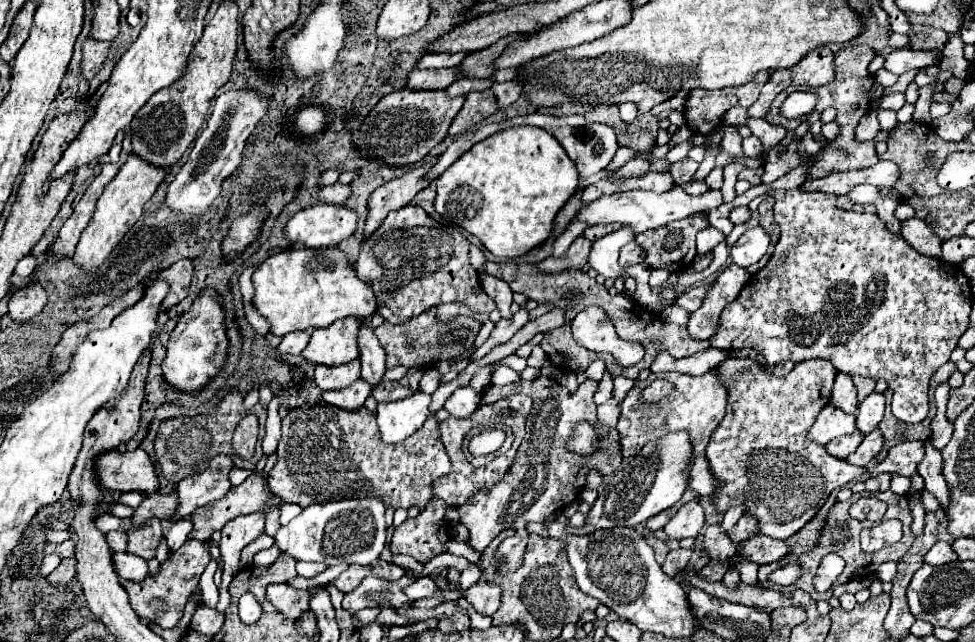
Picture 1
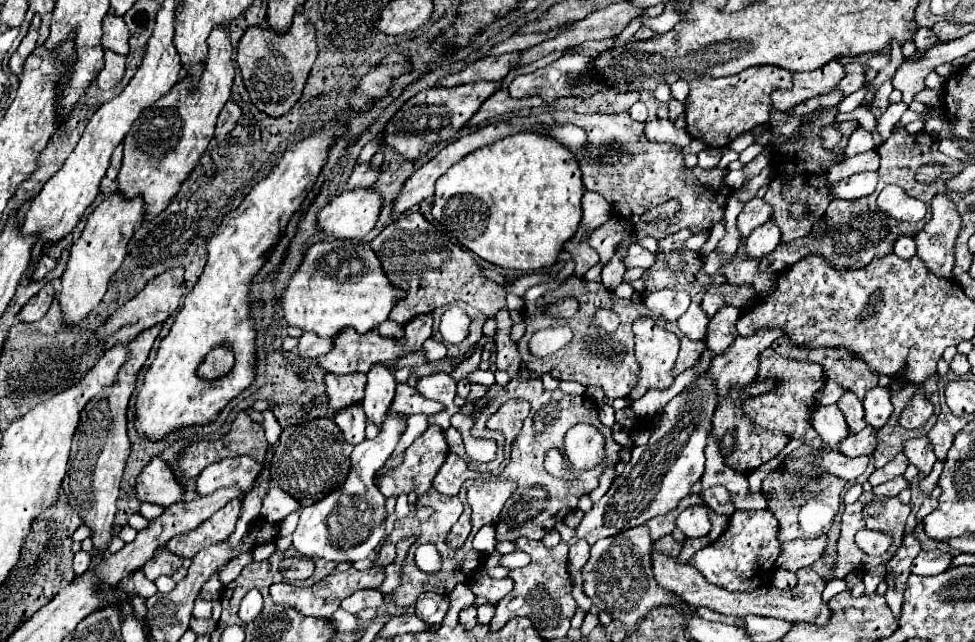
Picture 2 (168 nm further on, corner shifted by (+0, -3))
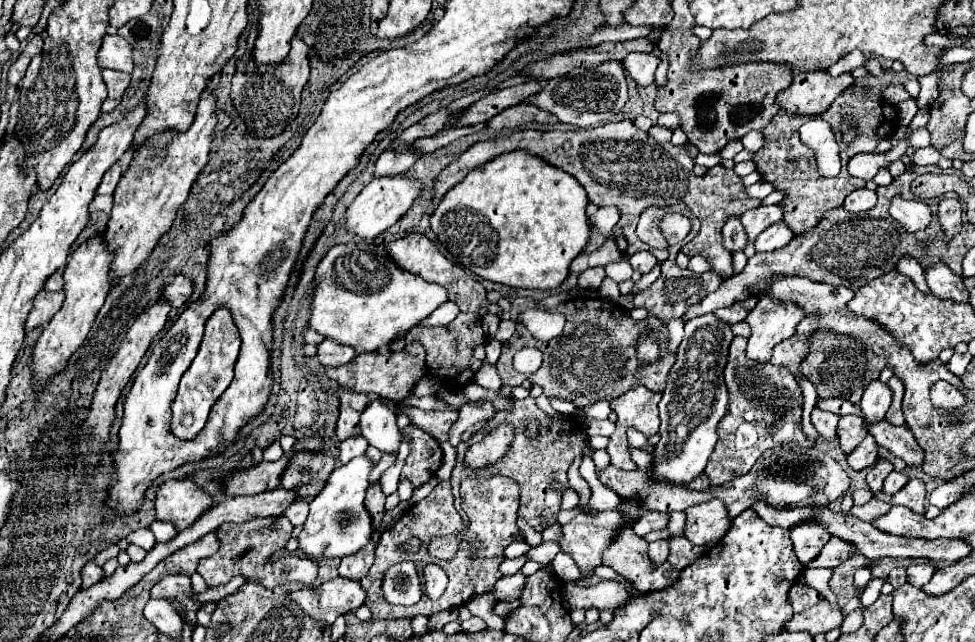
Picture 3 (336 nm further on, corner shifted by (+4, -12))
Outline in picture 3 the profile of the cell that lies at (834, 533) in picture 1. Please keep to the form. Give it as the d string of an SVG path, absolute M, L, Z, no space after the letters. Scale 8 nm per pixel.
M872 498L868 504L864 504L864 506L852 506L852 514L854 516L858 516L858 518L864 518L866 522L872 522L874 518L878 518L878 516L882 516L882 514L886 514L890 510L890 504L888 502L882 502L882 500L878 500L878 498Z

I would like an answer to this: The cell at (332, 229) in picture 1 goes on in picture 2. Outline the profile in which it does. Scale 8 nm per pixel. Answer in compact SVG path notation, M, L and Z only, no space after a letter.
M372 189L344 191L316 215L316 225L332 239L362 239L378 221L380 195Z

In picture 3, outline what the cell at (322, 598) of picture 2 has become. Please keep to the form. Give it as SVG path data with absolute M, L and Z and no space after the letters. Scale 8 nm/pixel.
M338 576L320 586L292 592L290 598L298 602L308 616L334 624L338 616L360 608L364 604L366 592L362 590L360 582Z

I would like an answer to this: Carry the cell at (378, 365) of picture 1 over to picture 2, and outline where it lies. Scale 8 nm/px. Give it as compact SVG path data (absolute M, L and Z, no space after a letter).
M374 365L374 369L366 373L366 377L368 381L366 381L366 395L362 405L368 419L376 425L382 425L394 397L396 379L392 377L392 371L386 365Z

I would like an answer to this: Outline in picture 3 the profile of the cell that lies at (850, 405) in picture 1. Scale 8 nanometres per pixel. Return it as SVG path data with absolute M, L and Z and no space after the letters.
M842 416L838 422L838 442L842 452L848 456L868 434L862 418L858 416Z

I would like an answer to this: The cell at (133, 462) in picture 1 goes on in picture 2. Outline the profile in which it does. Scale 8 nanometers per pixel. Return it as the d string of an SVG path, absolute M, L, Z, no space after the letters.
M152 457L150 463L136 477L136 499L168 507L180 501L184 489L174 479L172 471L160 457Z

